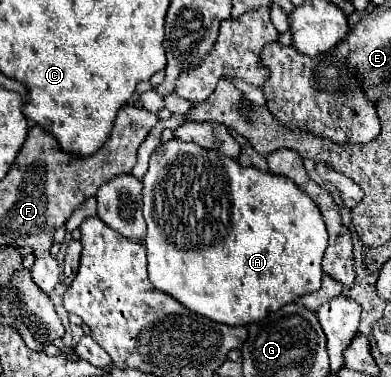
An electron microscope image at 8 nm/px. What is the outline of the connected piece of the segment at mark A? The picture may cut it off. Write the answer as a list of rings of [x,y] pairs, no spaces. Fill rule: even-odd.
[[[171,139],[161,144],[158,150],[150,156],[150,168],[144,174],[144,220],[148,224],[148,232],[144,238],[144,246],[148,250],[148,274],[152,284],[188,306],[192,312],[198,312],[214,322],[220,324],[232,324],[232,326],[246,326],[250,322],[256,322],[264,318],[268,312],[278,310],[280,306],[286,306],[294,302],[296,298],[316,292],[320,288],[322,280],[322,256],[328,246],[328,234],[326,226],[322,222],[322,214],[318,212],[316,204],[296,186],[292,180],[284,176],[276,176],[270,172],[262,172],[254,166],[240,166],[234,158],[228,158],[216,150],[200,150],[193,142],[184,142],[178,139]]]

